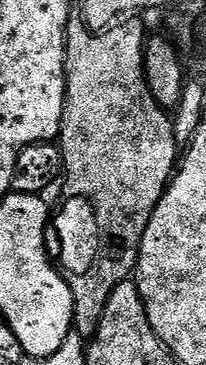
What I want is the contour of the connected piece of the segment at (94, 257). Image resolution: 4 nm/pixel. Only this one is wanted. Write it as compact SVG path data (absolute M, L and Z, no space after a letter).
M71 17L70 23L66 26L66 99L64 100L64 112L62 113L62 127L58 133L56 139L56 145L62 149L62 173L64 177L61 179L60 187L62 186L62 207L59 210L55 209L52 214L52 234L58 237L58 254L56 250L56 265L59 270L62 271L62 279L68 284L68 288L72 288L72 300L74 301L74 328L73 333L78 334L83 340L89 340L93 338L94 333L100 328L100 320L104 316L104 308L108 304L108 296L112 296L112 292L116 289L119 284L127 281L135 273L138 264L138 253L140 252L140 244L142 243L142 237L144 232L148 228L148 220L152 220L152 212L156 208L156 204L160 204L162 194L166 191L167 186L170 184L171 178L176 173L176 167L180 162L180 147L176 140L176 132L174 131L174 119L167 111L162 109L160 104L156 104L156 100L152 96L152 92L148 88L146 83L146 77L144 76L144 56L142 53L146 51L146 39L148 37L148 31L141 26L140 23L134 22L138 20L122 20L117 24L110 27L108 30L99 30L97 32L89 30L85 22L82 21L81 17Z

